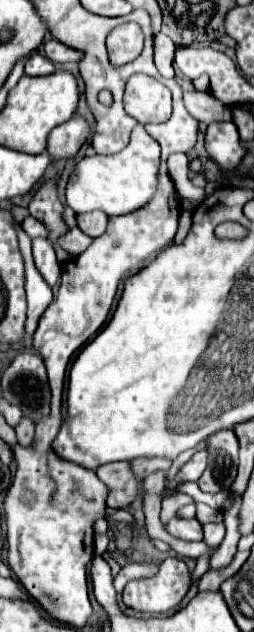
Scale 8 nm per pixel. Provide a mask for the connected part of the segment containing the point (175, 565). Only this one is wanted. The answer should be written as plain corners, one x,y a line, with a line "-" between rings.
171,556
155,576
131,580
123,590
123,602
141,612
167,612
177,606
191,588
191,572
185,562

